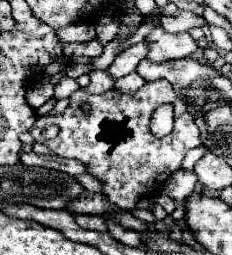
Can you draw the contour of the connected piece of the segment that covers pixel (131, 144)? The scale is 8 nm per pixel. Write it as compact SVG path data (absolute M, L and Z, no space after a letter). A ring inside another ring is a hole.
M166 80L146 82L134 94L122 94L118 90L90 94L80 88L72 94L70 106L62 114L40 116L34 122L30 134L36 142L48 146L52 154L62 158L68 156L82 162L88 174L102 184L104 196L112 204L128 212L134 210L140 198L146 198L152 192L156 192L168 180L168 176L180 168L188 150L202 146L200 130L194 124L192 114L186 110L186 104L176 96L170 82ZM84 102L92 106L90 112L80 110L80 104ZM162 104L174 106L174 132L164 138L156 138L150 132L150 118L152 112ZM48 124L58 124L62 128L54 140L40 138L42 130Z

